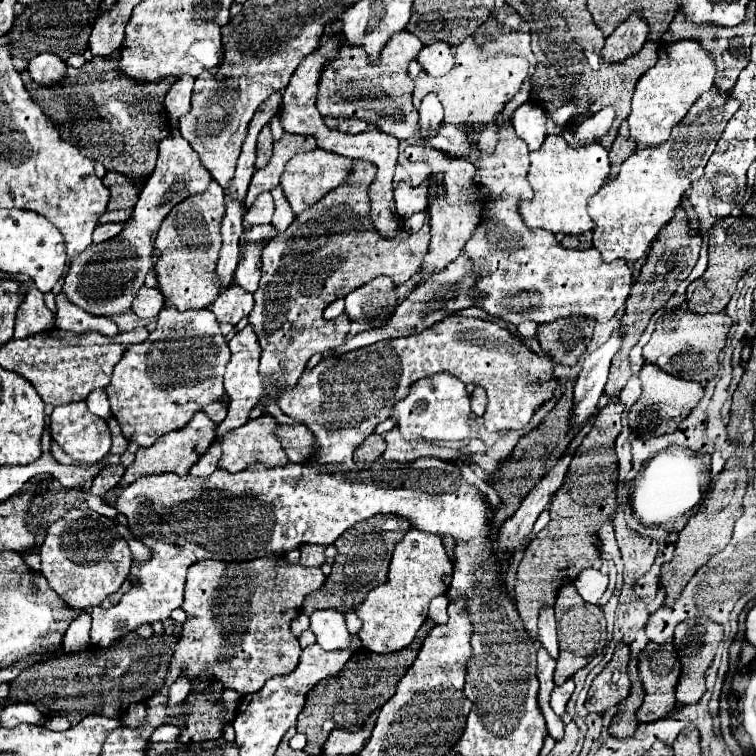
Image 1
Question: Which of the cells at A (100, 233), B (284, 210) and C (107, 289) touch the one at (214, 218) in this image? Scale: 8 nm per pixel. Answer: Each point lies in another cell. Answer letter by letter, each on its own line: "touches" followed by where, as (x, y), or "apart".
A: apart
B: apart
C: touches (176, 205)

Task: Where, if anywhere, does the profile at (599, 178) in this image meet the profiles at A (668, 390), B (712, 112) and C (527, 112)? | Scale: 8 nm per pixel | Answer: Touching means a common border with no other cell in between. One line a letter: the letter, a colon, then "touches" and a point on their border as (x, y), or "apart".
A: apart
B: touches (587, 206)
C: touches (541, 145)

